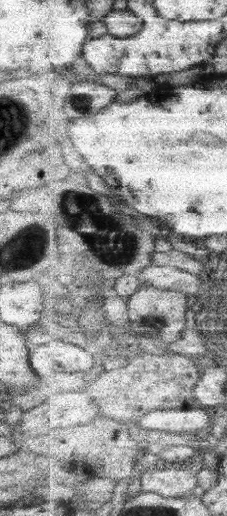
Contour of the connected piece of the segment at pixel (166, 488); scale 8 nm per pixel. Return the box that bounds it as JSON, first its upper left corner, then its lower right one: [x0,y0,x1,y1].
[140,464,198,498]

